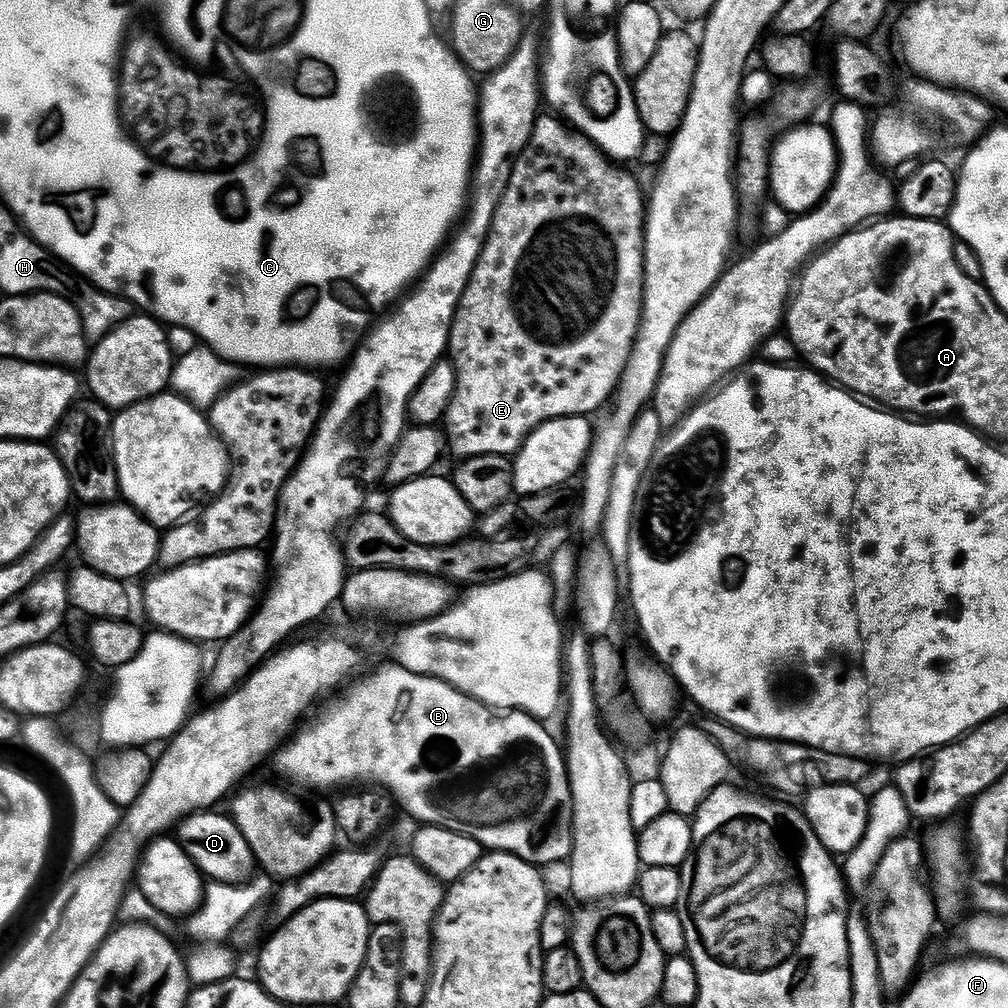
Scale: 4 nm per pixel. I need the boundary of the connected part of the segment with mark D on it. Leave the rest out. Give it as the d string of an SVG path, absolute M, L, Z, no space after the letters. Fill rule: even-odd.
M205 810L203 812L195 812L193 816L184 817L175 829L174 836L175 839L180 841L188 857L196 863L196 867L200 869L201 873L209 881L217 881L224 884L241 884L250 880L257 869L256 859L242 834L242 830L238 830L236 821L232 819L231 815L224 813L223 816L220 810Z

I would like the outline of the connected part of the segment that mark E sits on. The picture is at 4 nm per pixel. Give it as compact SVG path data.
M541 115L537 119L532 137L525 148L524 153L516 159L514 170L510 174L510 182L506 186L506 194L502 194L502 202L498 206L498 210L494 214L494 222L490 226L490 234L484 243L482 254L478 258L478 262L474 266L474 274L470 278L470 282L466 286L466 290L460 299L460 306L456 311L456 317L452 323L452 333L448 339L448 352L450 353L451 365L456 370L456 392L452 395L452 401L446 413L447 433L450 435L450 442L456 446L457 457L467 458L469 456L481 456L482 454L498 454L499 456L511 457L520 451L520 448L527 442L529 436L536 429L541 428L546 422L557 420L563 416L587 416L599 413L600 409L612 399L612 393L620 384L620 379L624 373L624 367L628 365L628 359L632 353L632 343L636 340L636 332L640 328L640 314L644 310L644 226L646 223L646 196L640 193L640 184L634 177L626 172L618 172L617 168L595 144L586 136L581 136L575 128L569 126L565 121L557 118L555 115Z

